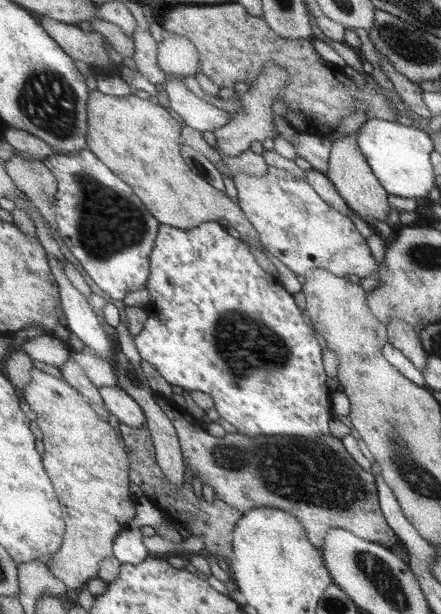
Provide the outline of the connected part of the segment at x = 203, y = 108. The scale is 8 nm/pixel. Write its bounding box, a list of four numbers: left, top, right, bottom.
[163,80,233,133]

